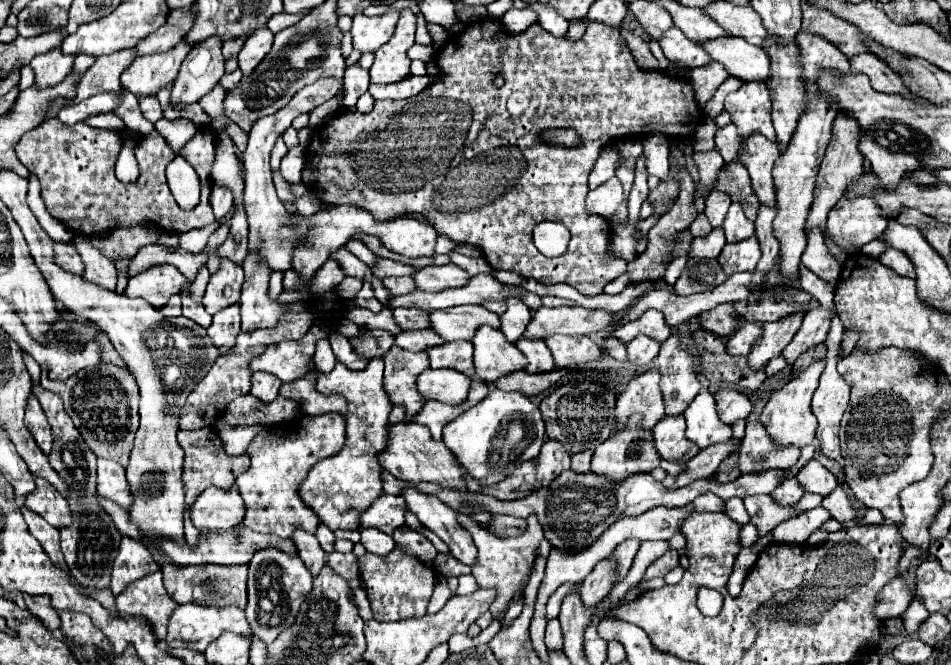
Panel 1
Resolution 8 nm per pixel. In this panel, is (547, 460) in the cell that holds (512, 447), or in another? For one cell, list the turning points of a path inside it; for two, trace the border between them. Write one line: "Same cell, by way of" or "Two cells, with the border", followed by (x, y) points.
Two cells, with the border (491, 486), (498, 484), (509, 474), (512, 474), (516, 465), (525, 463), (527, 460), (534, 460), (540, 454), (546, 437)

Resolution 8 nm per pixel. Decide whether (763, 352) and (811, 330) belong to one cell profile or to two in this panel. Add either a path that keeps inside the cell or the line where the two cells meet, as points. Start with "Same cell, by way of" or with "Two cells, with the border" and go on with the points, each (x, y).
Two cells, with the border (782, 354), (783, 350), (791, 343), (791, 340), (795, 337), (795, 334), (799, 331), (799, 328), (802, 326), (802, 321), (805, 317), (807, 309)

